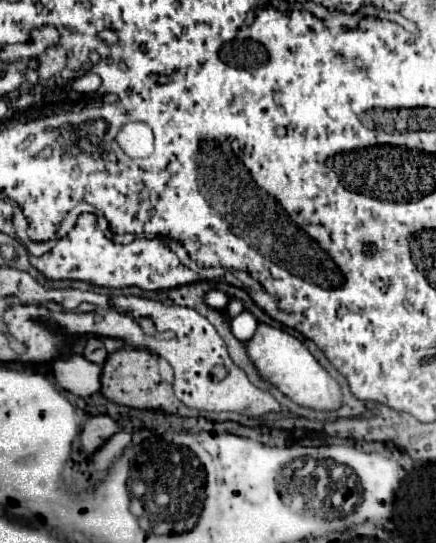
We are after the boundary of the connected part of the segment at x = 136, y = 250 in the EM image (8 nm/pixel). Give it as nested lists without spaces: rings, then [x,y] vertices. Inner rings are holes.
[[[91,213],[82,214],[68,236],[64,236],[64,242],[56,242],[50,252],[40,258],[30,256],[30,264],[48,280],[82,280],[104,288],[138,286],[142,290],[170,290],[202,280],[198,272],[184,266],[158,238],[136,238],[128,246],[108,242],[98,229],[96,216]]]

